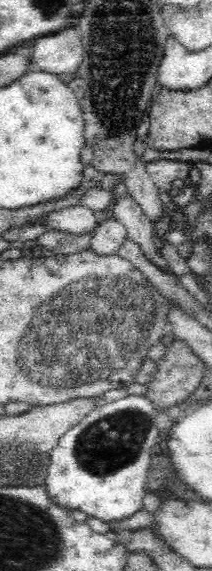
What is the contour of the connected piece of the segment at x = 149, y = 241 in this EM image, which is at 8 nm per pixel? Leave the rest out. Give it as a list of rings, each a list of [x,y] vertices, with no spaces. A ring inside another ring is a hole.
[[[129,193],[116,198],[113,203],[112,217],[126,226],[127,238],[138,243],[150,261],[161,268],[168,269],[165,258],[157,253],[160,245],[152,235],[152,222],[146,219],[140,204]]]

